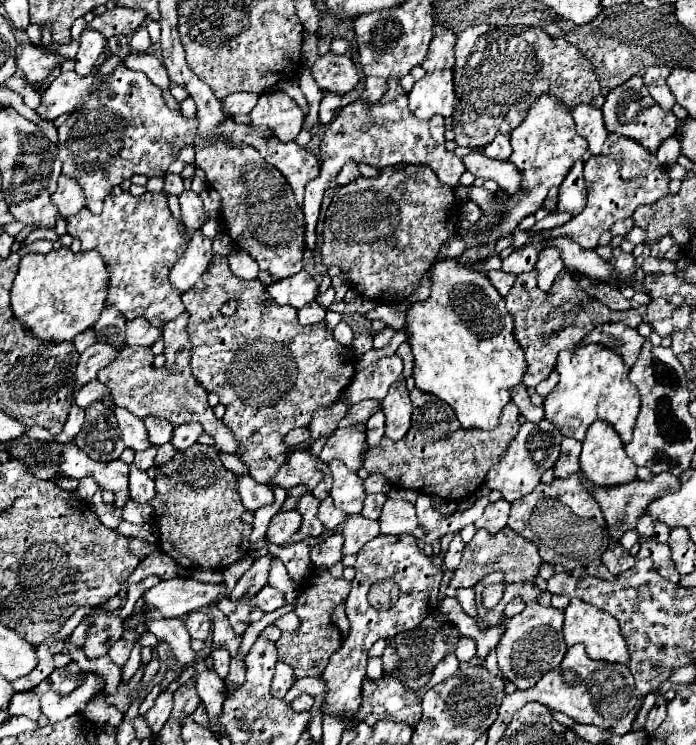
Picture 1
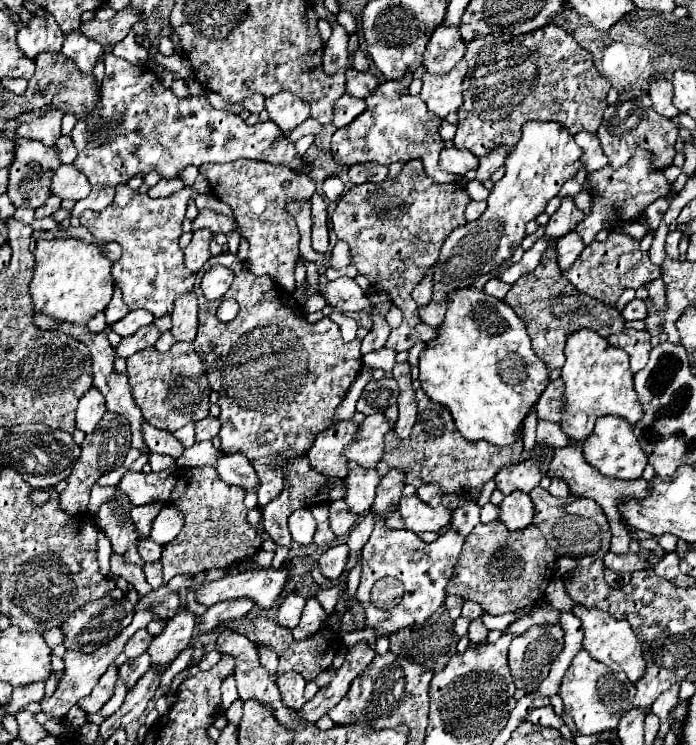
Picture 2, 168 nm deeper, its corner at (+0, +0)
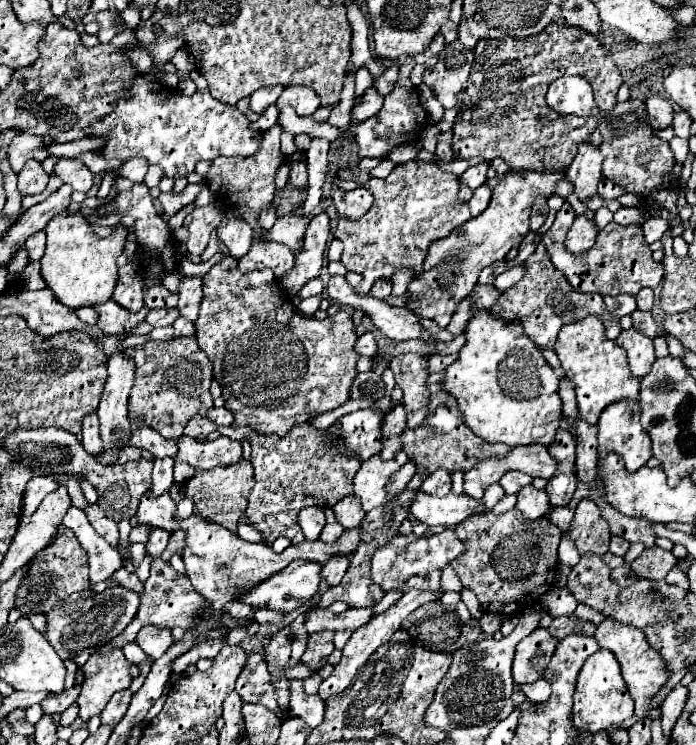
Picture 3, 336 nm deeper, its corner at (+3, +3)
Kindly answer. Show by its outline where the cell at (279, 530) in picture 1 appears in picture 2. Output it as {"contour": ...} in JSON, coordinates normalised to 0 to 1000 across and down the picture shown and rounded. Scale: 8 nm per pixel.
{"contour":[[[444,682],[424,685],[424,687],[415,693],[415,714],[418,714],[418,722],[421,722],[427,730],[447,730],[447,728],[450,728],[453,698],[450,698]]]}

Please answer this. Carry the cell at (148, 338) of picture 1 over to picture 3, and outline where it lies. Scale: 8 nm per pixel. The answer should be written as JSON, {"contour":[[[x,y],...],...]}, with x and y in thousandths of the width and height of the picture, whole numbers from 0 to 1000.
{"contour":[[[152,404],[149,409],[135,409],[138,420],[141,420],[141,434],[138,439],[144,439],[149,447],[155,450],[170,450],[178,443],[187,443],[195,436],[204,434],[214,415],[205,412],[195,420],[187,420],[184,415],[178,415],[175,409],[170,409],[167,404]]]}

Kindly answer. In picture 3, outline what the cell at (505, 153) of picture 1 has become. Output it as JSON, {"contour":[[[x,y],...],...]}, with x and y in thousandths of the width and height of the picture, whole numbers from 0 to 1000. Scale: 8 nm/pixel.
{"contour":[[[698,219],[681,221],[681,224],[675,224],[675,227],[661,238],[661,243],[664,243],[667,248],[672,248],[678,256],[684,256],[690,248],[698,246],[698,227],[701,227]]]}

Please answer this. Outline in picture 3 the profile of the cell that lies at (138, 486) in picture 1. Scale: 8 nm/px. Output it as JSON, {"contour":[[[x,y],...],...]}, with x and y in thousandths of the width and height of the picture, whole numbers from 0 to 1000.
{"contour":[[[218,707],[216,723],[213,723],[213,729],[210,729],[210,737],[213,737],[213,742],[218,745],[218,750],[230,750],[230,745],[236,742],[236,737],[239,737],[239,732],[241,732],[241,723],[244,723],[244,715],[241,715],[241,713]]]}

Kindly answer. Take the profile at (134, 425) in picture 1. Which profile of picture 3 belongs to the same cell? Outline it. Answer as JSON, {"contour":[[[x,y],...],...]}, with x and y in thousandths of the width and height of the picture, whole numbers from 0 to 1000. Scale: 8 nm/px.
{"contour":[[[259,587],[256,600],[259,605],[256,605],[253,619],[267,619],[279,630],[305,630],[310,624],[333,624],[336,619],[348,616],[348,597],[328,587],[316,587],[310,592],[282,592],[276,587]]]}

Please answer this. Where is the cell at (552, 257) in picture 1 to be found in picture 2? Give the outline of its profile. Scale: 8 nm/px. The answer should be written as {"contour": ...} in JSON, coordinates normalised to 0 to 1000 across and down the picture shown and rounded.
{"contour":[[[818,311],[815,317],[803,319],[803,325],[800,325],[800,330],[797,330],[803,360],[806,360],[806,362],[815,362],[815,360],[829,349],[829,344],[835,341],[838,333],[841,333],[841,330],[838,330],[838,322],[835,322],[835,317],[832,317],[829,311]]]}

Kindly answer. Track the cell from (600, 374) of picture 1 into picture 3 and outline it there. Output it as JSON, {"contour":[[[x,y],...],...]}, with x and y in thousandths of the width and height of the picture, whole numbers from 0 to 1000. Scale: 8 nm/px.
{"contour":[[[851,423],[833,431],[825,431],[819,436],[810,436],[802,450],[796,474],[802,477],[813,506],[822,509],[828,517],[833,562],[845,565],[848,570],[856,570],[862,554],[876,541],[894,538],[894,536],[917,536],[920,509],[905,501],[897,468],[871,452],[862,426]]]}

